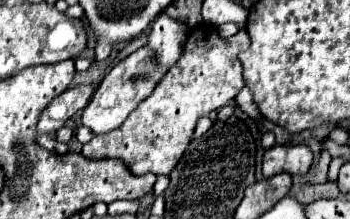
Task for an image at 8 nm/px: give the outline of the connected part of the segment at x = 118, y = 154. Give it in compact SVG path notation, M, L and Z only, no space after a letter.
M201 23L195 27L195 31L191 31L187 37L183 57L167 71L167 77L159 83L159 87L155 87L155 91L143 103L139 103L139 107L121 127L95 135L89 143L85 143L81 151L83 157L119 159L135 175L169 175L183 157L199 117L227 105L245 85L237 55L247 47L249 35L245 31L239 31L225 41L217 35L213 25L209 27L207 23Z

